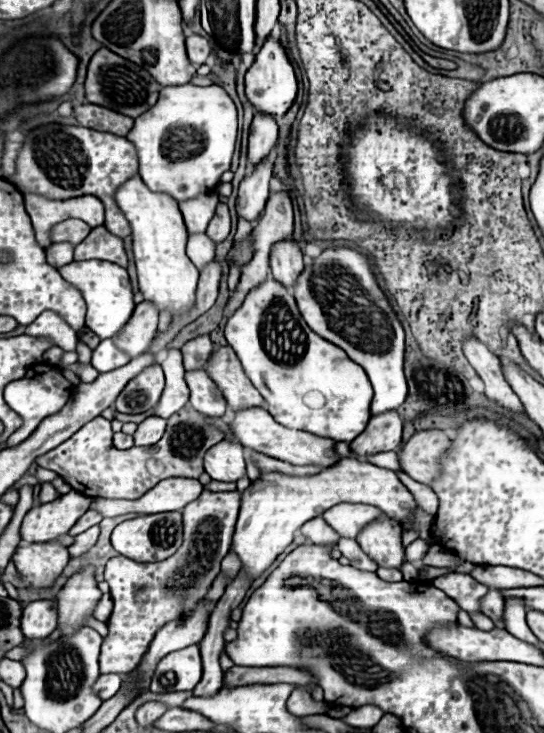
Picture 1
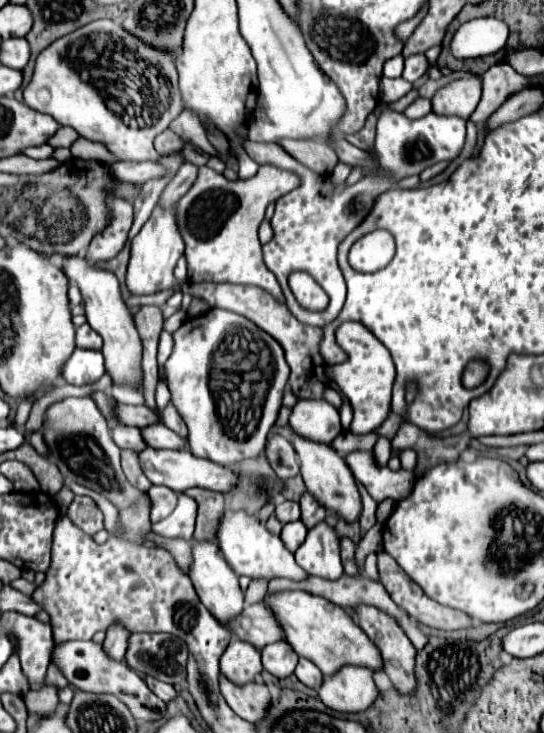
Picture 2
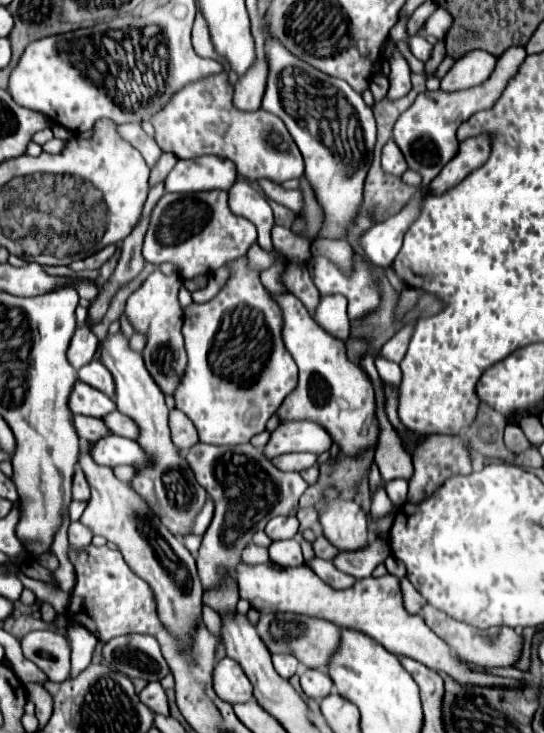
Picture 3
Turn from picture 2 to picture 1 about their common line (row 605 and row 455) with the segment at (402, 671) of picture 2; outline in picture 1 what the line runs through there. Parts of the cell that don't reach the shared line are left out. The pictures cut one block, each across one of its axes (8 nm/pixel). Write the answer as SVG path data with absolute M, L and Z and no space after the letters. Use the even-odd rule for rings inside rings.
M396 410L372 416L366 430L350 442L350 450L364 454L378 454L388 450L398 450L402 442L402 420Z

